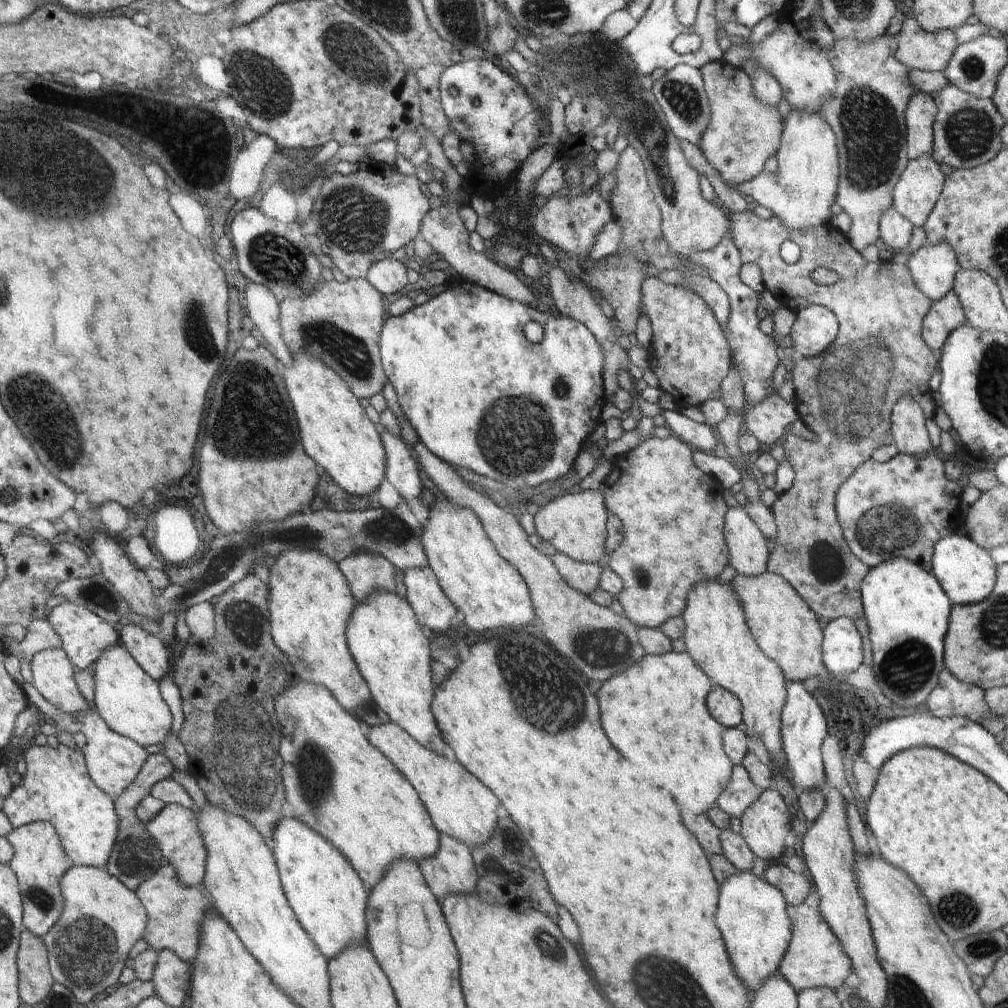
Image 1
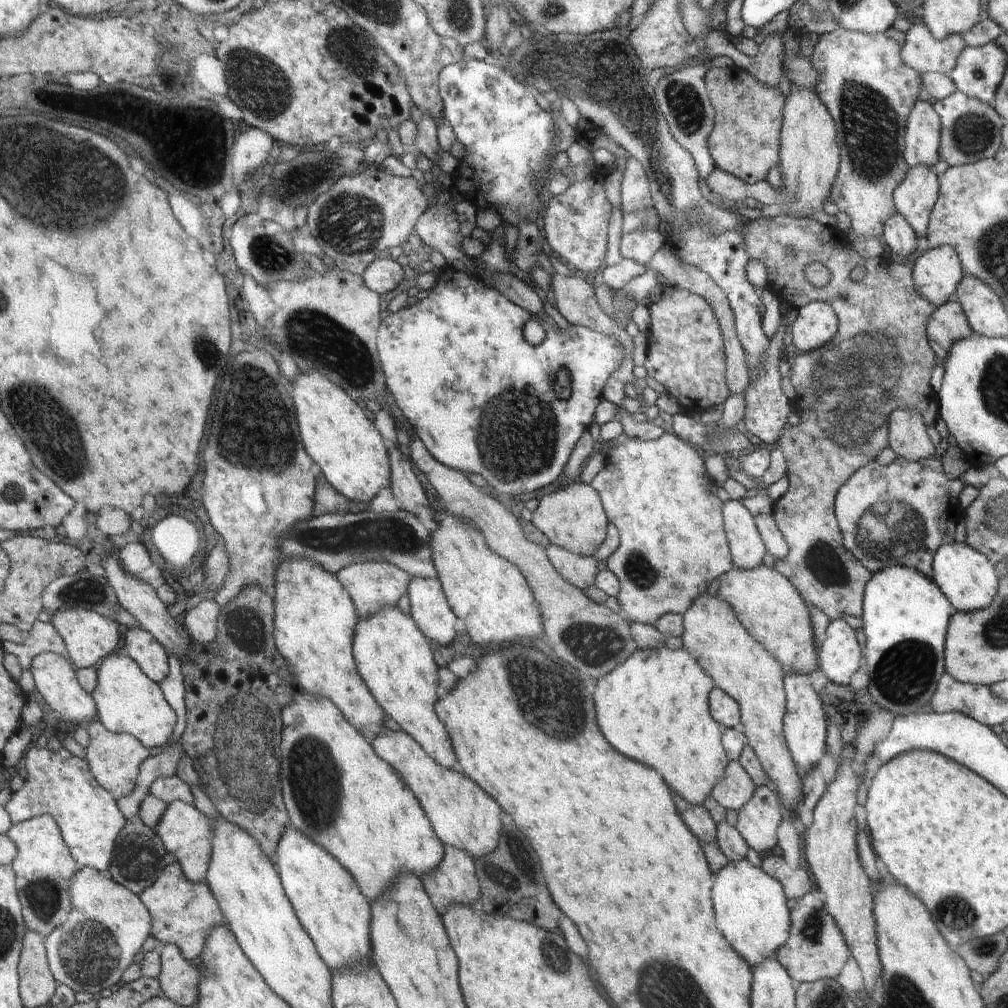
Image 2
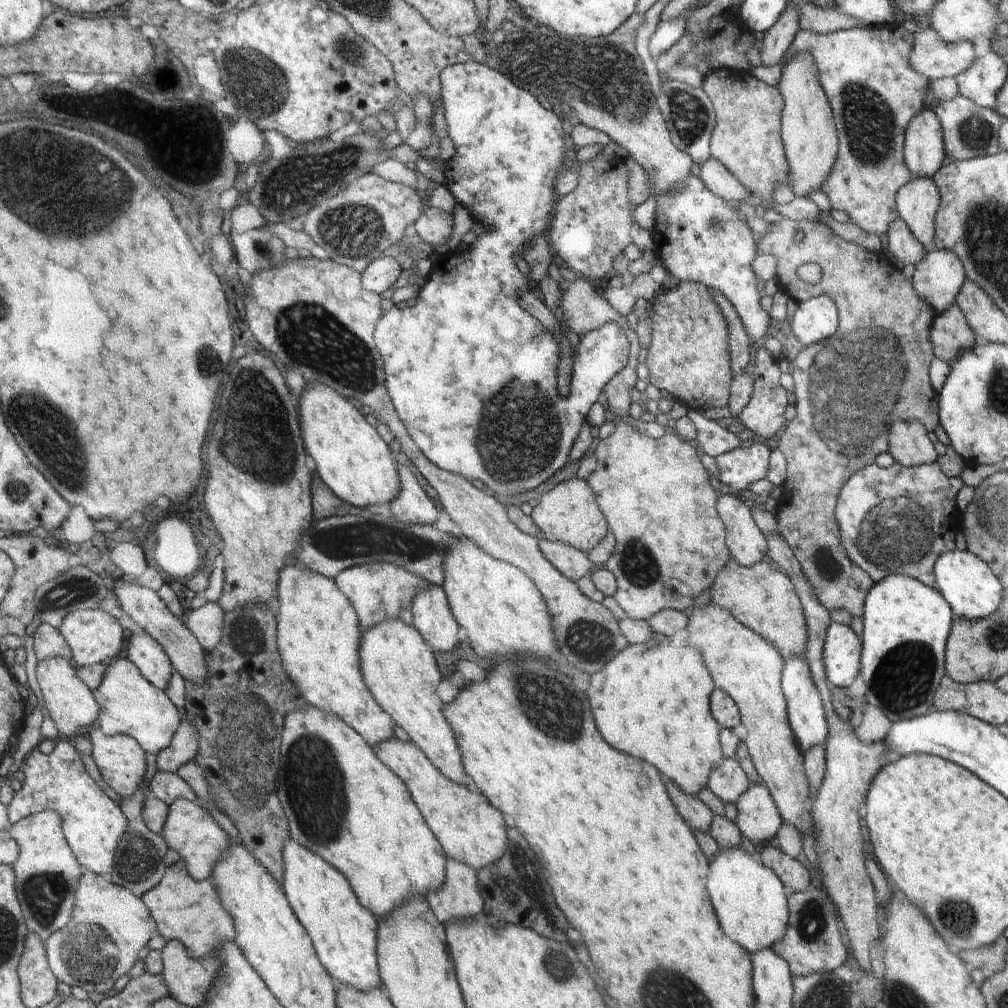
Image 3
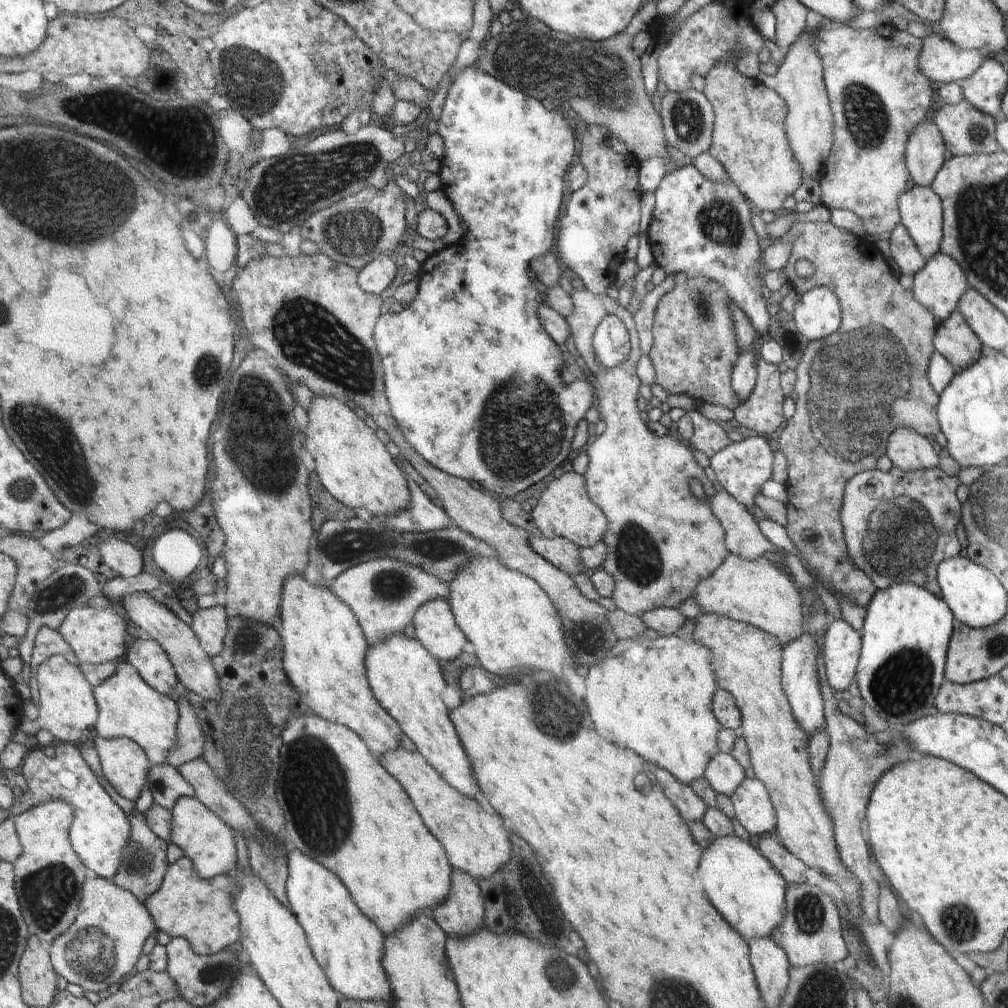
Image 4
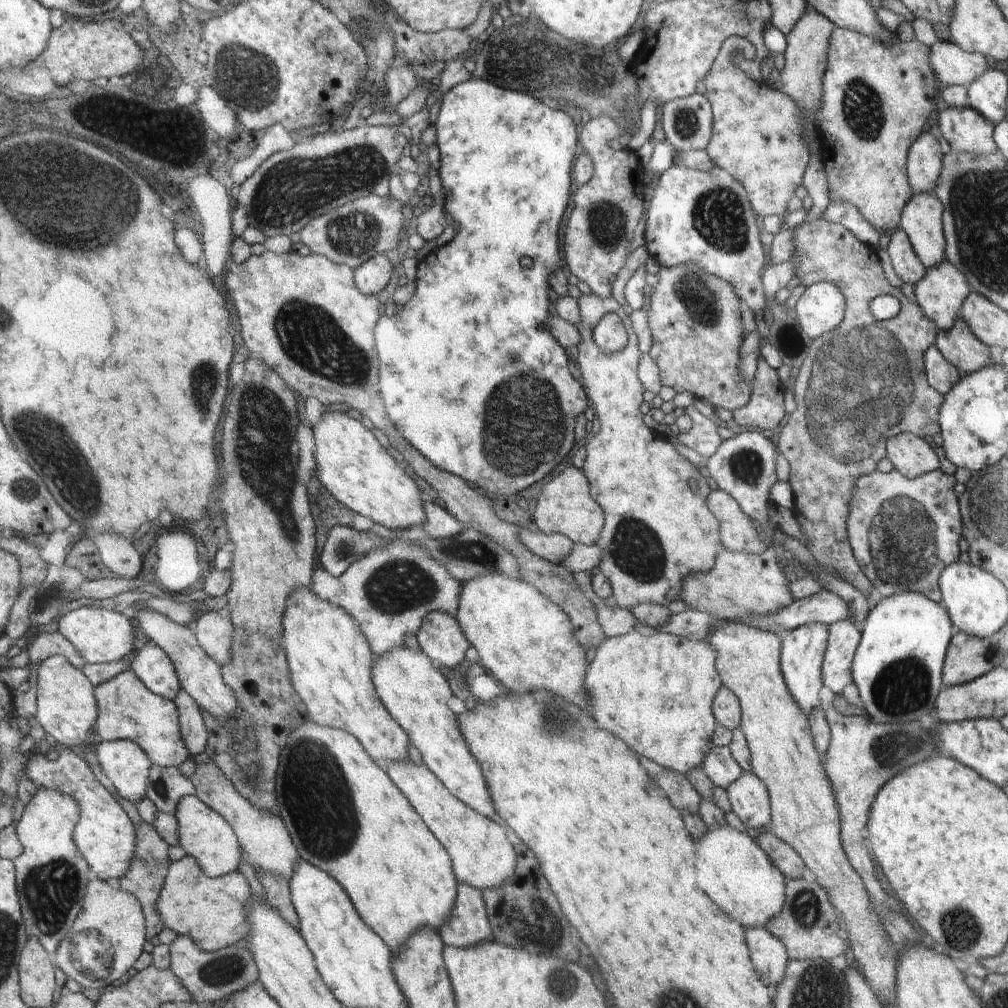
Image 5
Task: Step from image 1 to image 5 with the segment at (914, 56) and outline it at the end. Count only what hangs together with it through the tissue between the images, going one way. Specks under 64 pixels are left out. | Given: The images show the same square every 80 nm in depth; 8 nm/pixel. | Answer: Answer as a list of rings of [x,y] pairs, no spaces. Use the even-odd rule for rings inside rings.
[[[938,39],[929,46],[928,69],[946,86],[969,86],[987,68],[988,59],[979,52],[966,52],[957,44]]]

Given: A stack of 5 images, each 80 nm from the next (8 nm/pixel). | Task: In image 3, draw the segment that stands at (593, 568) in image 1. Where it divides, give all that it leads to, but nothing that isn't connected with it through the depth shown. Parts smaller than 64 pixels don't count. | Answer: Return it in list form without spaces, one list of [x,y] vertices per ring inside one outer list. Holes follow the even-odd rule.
[[[542,540],[542,548],[546,548],[546,556],[550,556],[554,564],[558,564],[558,572],[566,572],[566,576],[570,576],[570,580],[574,580],[574,583],[577,584],[578,580],[592,574],[593,562],[586,553],[574,546],[564,542]]]

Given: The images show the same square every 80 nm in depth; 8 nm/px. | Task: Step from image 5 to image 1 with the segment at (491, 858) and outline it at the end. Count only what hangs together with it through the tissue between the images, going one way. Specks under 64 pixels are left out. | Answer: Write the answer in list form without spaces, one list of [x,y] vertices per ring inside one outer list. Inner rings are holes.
[[[393,721],[371,726],[368,740],[378,748],[392,764],[397,766],[425,804],[439,834],[448,834],[458,838],[472,850],[478,844],[486,844],[496,830],[496,806],[498,798],[468,772],[460,762],[449,753],[438,756],[438,753],[426,749],[414,737],[409,736],[400,725]]]

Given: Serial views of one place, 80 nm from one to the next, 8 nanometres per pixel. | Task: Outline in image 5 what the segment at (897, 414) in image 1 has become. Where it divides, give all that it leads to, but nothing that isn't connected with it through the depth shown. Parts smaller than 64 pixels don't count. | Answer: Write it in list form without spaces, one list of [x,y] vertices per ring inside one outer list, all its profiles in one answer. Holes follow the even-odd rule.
[[[908,431],[889,440],[888,458],[896,470],[910,478],[938,469],[938,456],[934,450],[924,438]]]

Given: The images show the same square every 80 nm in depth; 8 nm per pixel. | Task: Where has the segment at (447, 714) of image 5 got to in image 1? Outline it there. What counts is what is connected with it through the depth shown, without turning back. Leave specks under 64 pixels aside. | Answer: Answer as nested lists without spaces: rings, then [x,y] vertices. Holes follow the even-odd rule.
[[[374,590],[366,600],[356,602],[346,636],[350,636],[350,653],[358,656],[357,668],[362,668],[361,676],[370,680],[373,703],[378,704],[390,721],[400,725],[414,740],[442,756],[446,742],[433,714],[437,691],[428,658],[430,644],[424,638],[408,601],[388,590]]]

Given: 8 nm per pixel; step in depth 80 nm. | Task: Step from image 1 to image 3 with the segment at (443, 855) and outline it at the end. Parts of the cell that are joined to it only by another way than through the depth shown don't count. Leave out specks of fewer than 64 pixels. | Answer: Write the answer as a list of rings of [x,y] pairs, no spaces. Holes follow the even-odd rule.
[[[448,858],[445,883],[442,888],[428,892],[425,900],[442,924],[484,915],[485,902],[480,882],[474,869],[460,860]]]

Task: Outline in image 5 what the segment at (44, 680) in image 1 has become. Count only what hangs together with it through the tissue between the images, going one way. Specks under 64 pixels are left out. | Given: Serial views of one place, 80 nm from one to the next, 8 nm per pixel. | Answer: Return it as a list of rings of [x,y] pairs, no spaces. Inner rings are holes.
[[[62,655],[45,658],[38,671],[37,720],[46,734],[60,744],[68,748],[82,744],[100,714],[100,710],[96,710],[96,688],[83,672],[74,668]]]

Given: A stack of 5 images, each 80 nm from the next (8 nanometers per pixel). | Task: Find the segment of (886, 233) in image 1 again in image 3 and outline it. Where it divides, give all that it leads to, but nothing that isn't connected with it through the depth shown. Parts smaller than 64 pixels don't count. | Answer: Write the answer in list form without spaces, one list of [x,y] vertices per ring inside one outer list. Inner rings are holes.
[[[894,220],[888,236],[884,240],[889,245],[887,256],[896,257],[904,265],[918,266],[926,258],[927,251],[914,238],[904,220]]]

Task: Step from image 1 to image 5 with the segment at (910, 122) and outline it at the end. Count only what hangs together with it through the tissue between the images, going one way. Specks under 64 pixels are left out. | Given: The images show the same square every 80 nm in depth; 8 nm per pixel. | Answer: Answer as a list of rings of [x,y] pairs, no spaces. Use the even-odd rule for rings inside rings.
[[[930,130],[921,132],[909,148],[908,177],[915,193],[932,193],[944,166],[940,143]]]

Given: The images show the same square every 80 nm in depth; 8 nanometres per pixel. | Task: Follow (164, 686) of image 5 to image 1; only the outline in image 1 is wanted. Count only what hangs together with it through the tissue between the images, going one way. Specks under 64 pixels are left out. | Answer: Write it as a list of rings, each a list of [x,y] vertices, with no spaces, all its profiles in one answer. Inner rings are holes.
[[[124,622],[123,627],[122,643],[125,648],[153,680],[160,680],[170,670],[166,646],[156,638],[156,635],[144,631],[136,624]]]

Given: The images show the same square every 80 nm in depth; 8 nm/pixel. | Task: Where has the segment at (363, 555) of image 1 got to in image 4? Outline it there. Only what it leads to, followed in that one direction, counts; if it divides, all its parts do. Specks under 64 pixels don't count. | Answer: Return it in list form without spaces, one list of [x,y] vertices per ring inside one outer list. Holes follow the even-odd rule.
[[[376,558],[358,564],[342,572],[332,581],[334,596],[338,596],[352,610],[360,622],[369,646],[384,644],[390,636],[402,634],[407,626],[415,622],[417,612],[430,600],[449,600],[451,586],[448,582],[398,558]]]

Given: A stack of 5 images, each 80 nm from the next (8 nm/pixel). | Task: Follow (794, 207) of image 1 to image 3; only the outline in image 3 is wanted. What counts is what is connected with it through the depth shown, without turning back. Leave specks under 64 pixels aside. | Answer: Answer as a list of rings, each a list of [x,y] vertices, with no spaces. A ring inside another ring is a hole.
[[[796,54],[782,70],[782,76],[775,87],[781,92],[785,102],[784,114],[781,116],[781,134],[790,168],[787,186],[794,197],[805,197],[810,192],[821,189],[837,160],[836,118],[829,98],[822,89],[818,66],[812,54]],[[713,157],[700,164],[700,179],[710,192],[724,200],[746,200],[752,192],[744,190],[744,186],[730,174],[730,172]]]

